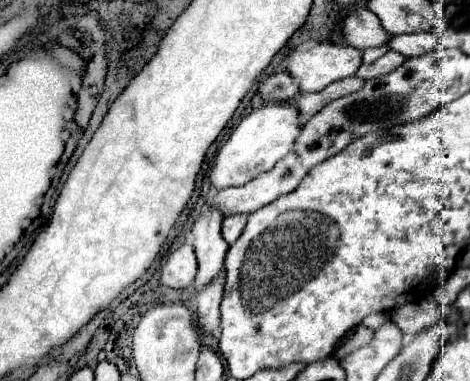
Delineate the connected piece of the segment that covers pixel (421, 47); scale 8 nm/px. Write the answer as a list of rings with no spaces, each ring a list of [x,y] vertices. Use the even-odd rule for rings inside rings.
[[[416,32],[416,34],[400,34],[392,36],[388,42],[388,48],[412,58],[412,56],[422,56],[428,52],[434,52],[440,48],[440,38],[432,32]]]

